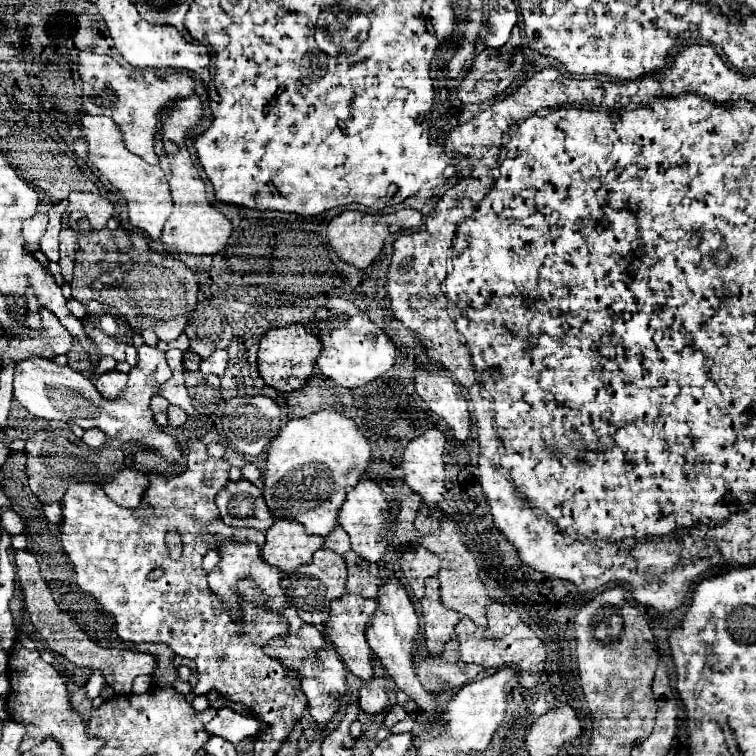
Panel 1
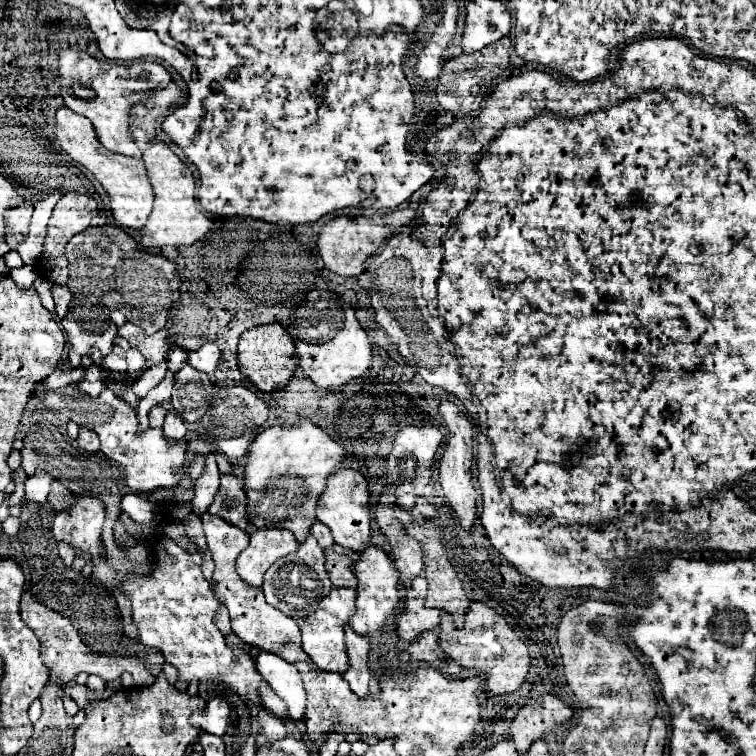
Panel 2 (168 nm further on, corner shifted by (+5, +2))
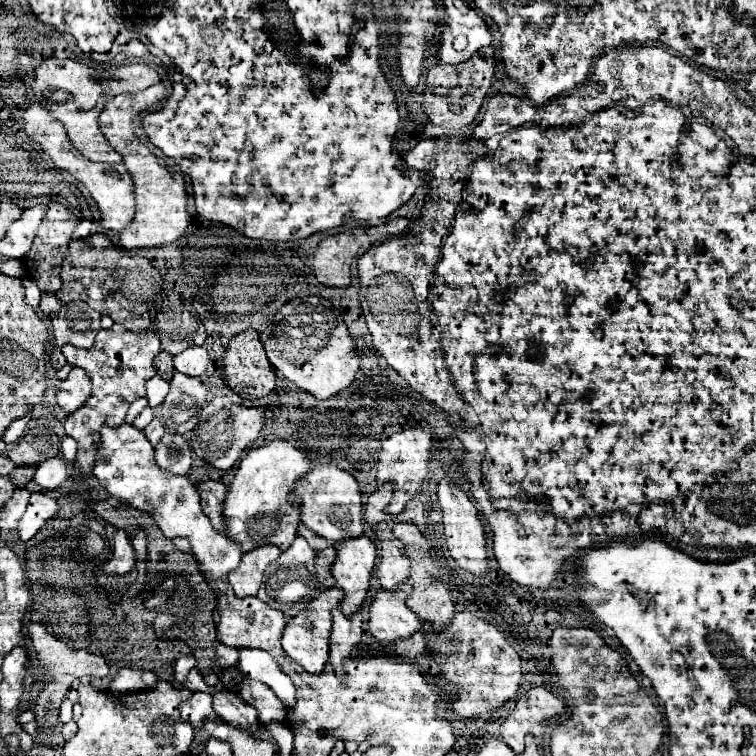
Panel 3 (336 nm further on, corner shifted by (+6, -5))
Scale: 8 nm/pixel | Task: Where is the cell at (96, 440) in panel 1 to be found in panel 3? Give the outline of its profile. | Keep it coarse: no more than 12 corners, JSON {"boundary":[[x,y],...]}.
{"boundary":[[151,329],[97,331],[95,345],[61,353],[91,379],[69,413],[73,465],[93,471],[101,427],[119,427],[161,351]]}

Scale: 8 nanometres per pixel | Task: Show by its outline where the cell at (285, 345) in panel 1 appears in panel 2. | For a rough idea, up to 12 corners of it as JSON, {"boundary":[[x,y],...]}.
{"boundary":[[280,324],[240,336],[240,372],[262,392],[288,384],[298,360]]}

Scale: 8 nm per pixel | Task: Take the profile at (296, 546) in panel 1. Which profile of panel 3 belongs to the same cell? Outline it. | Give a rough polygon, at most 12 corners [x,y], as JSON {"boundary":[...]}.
{"boundary":[[281,549],[245,553],[227,575],[237,597],[257,595],[263,571]]}

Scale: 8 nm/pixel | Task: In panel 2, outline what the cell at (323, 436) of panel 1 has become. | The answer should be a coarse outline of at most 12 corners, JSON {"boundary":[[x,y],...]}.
{"boundary":[[312,420],[262,430],[244,474],[250,522],[298,542],[344,458]]}

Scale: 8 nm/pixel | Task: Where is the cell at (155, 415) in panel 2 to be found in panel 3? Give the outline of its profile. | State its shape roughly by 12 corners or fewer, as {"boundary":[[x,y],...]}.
{"boundary":[[159,419],[145,427],[143,433],[151,445],[157,445],[165,433]]}

